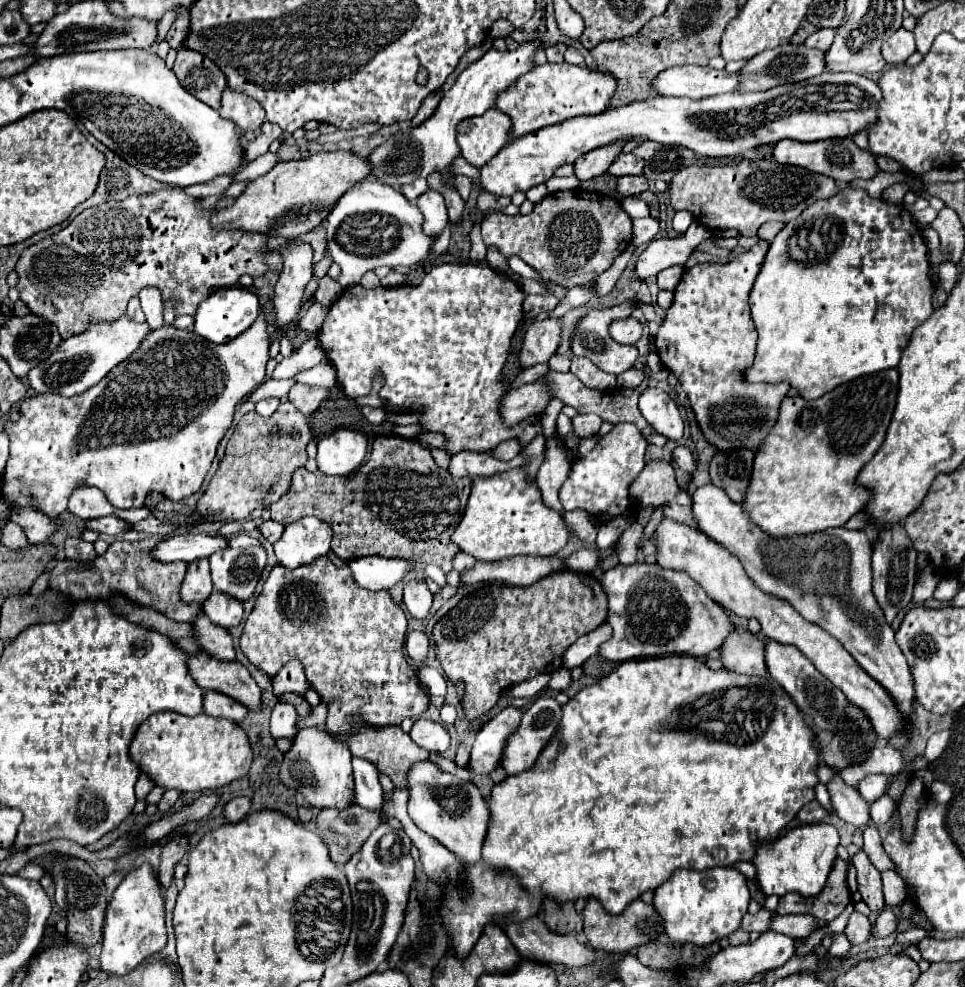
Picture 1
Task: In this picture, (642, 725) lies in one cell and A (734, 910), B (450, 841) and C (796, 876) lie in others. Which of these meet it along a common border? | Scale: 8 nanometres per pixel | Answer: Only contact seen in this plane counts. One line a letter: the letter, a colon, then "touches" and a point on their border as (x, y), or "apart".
A: touches (693, 869)
B: touches (485, 835)
C: touches (762, 840)

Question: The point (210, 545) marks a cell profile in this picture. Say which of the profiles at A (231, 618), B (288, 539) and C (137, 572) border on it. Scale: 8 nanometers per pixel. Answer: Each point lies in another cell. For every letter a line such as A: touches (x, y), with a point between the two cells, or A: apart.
A: apart
B: apart
C: touches (161, 560)

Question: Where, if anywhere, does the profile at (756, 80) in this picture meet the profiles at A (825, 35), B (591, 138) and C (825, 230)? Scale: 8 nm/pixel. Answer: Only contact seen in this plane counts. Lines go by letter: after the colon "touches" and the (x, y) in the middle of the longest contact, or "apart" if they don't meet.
A: touches (814, 47)
B: touches (783, 84)
C: apart

